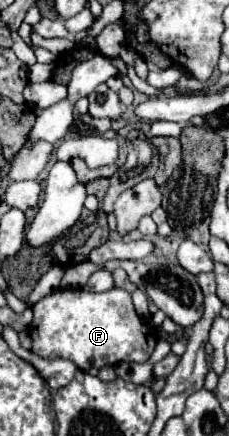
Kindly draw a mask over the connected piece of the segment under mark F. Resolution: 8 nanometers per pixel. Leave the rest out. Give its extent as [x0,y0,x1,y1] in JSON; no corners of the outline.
[29,287,157,371]

